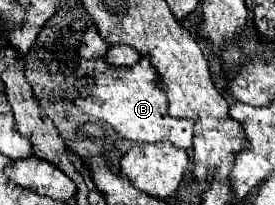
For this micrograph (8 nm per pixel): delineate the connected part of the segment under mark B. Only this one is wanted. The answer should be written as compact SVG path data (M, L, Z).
M141 57L127 69L115 69L107 65L105 59L87 59L79 63L81 69L75 69L69 75L63 91L63 97L85 109L95 119L109 123L121 137L131 141L171 141L175 147L189 149L193 145L193 121L173 119L167 111L167 95L161 87L159 75L155 75L155 67L147 57Z

